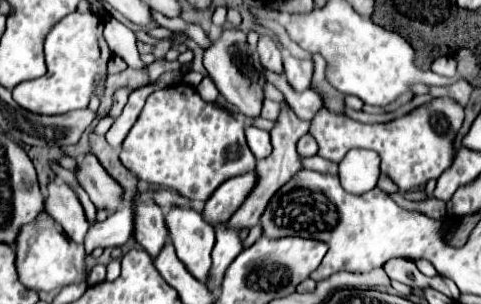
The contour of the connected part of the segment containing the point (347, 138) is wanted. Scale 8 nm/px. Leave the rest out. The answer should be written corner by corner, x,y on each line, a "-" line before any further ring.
434,99
432,103
414,109
410,115
382,125
358,123
346,115
334,115
328,109
320,109
312,119
312,137
320,147
320,155
328,161
340,163
354,147
372,149
382,159
382,173
386,173
402,193
424,187
428,181
438,179
456,157
456,135
464,121
464,109
454,99

